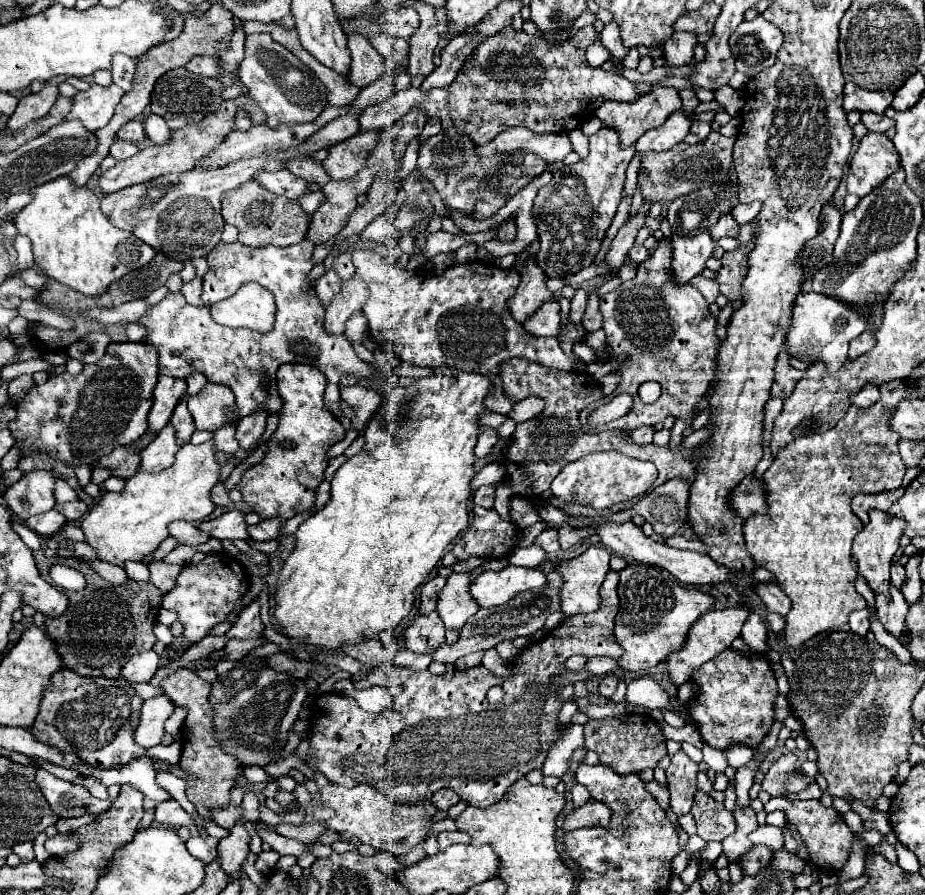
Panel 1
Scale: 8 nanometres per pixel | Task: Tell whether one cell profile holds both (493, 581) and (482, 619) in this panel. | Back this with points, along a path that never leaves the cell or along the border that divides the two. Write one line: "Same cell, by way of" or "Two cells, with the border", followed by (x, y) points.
Two cells, with the border (480, 607), (500, 606), (502, 603), (512, 600), (521, 592), (543, 587), (547, 584), (546, 576)

